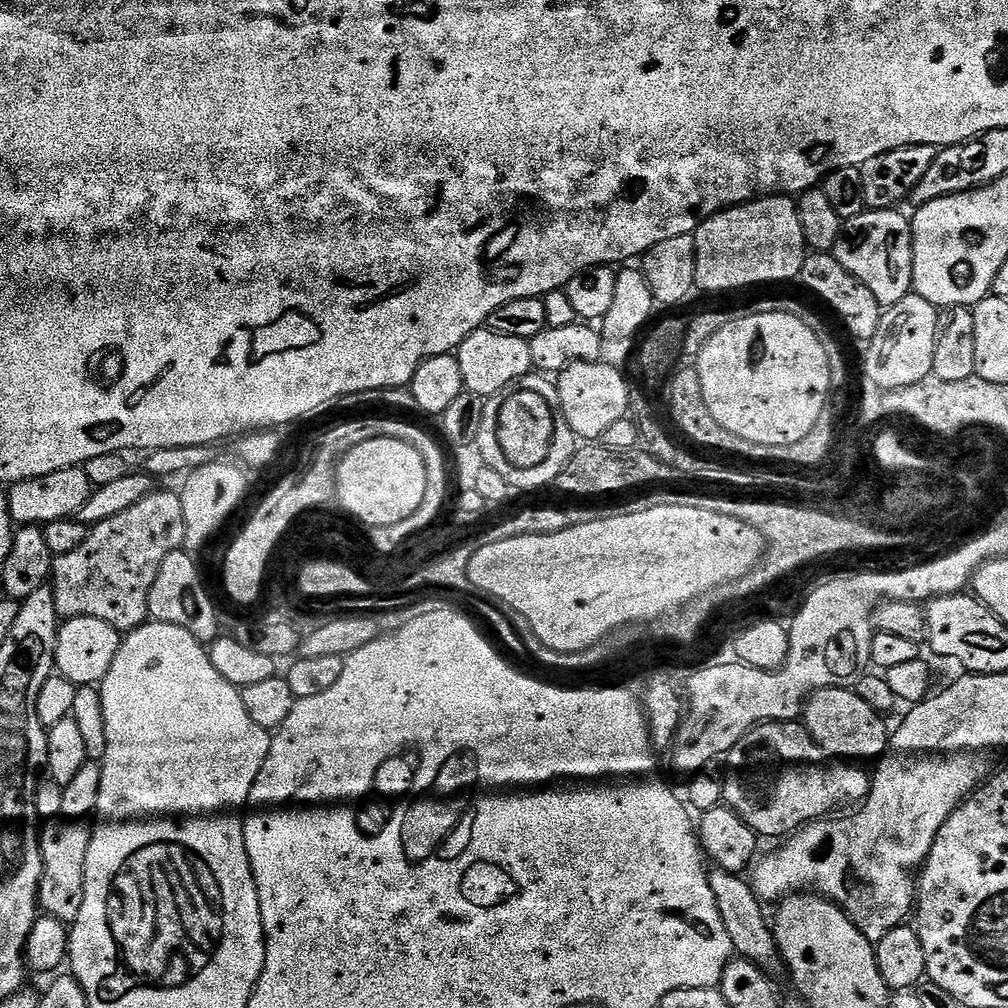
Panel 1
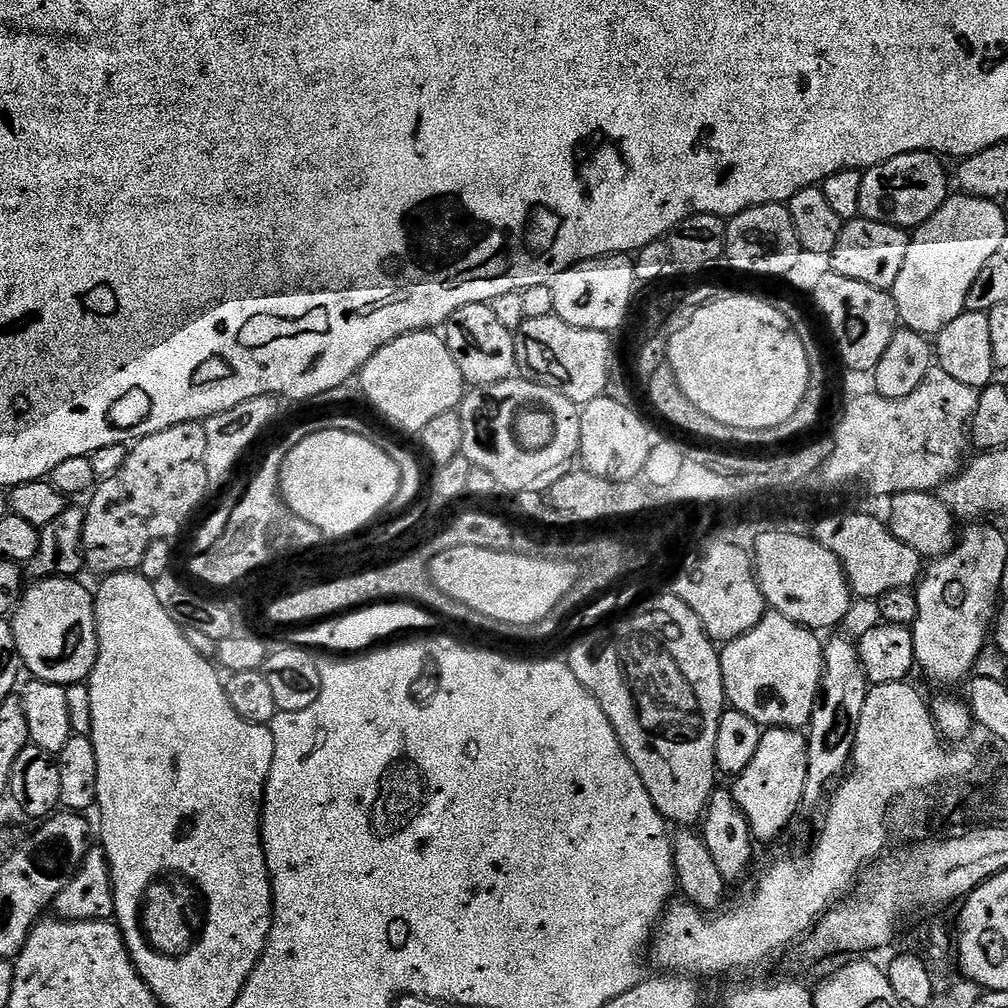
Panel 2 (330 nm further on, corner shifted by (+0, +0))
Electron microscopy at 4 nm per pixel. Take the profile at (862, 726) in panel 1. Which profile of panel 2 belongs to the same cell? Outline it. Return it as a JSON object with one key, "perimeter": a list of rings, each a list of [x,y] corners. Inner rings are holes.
{"perimeter":[[[765,611],[758,626],[719,649],[727,703],[765,729],[807,729],[824,673],[824,644],[816,636],[813,629],[802,627],[781,612]]]}

